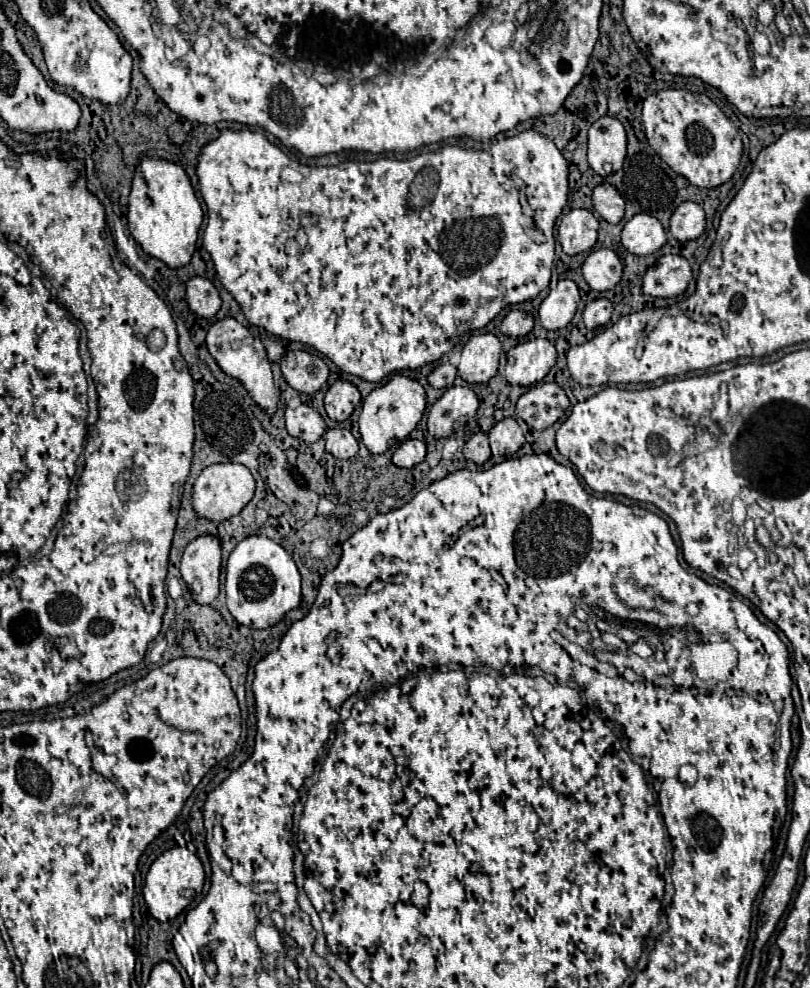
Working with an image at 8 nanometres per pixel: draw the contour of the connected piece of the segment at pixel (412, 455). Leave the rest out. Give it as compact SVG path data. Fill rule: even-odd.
M405 440L393 454L393 464L399 468L413 468L425 460L425 444L419 440Z

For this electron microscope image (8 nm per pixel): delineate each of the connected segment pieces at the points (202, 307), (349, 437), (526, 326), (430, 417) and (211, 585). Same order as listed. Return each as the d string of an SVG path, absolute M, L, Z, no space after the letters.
M195 276L187 282L185 300L191 312L197 314L199 318L213 318L221 308L221 296L217 288L207 278L201 276Z
M333 428L325 432L325 442L327 442L327 452L333 454L335 458L349 460L357 454L359 442L347 428Z
M511 310L501 322L501 334L509 338L523 338L533 330L533 316L525 310Z
M453 386L431 406L427 414L427 430L433 438L441 440L455 432L459 418L473 420L477 414L477 396L471 388Z
M215 536L195 538L183 552L181 578L197 604L213 604L219 594L221 542Z

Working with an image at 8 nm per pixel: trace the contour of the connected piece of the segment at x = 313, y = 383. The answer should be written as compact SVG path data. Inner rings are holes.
M305 350L287 352L281 360L281 374L287 384L301 394L315 394L329 378L329 368L321 356Z

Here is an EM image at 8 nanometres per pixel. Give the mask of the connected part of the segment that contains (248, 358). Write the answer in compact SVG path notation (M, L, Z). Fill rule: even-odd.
M223 318L219 322L215 322L209 332L207 332L207 350L209 354L215 358L215 362L219 364L219 368L239 380L245 390L249 392L249 396L253 398L253 402L267 414L273 416L277 412L277 392L275 392L275 384L273 384L273 376L271 376L271 364L267 360L265 348L261 344L259 338L255 338L245 326L241 326L235 318Z

